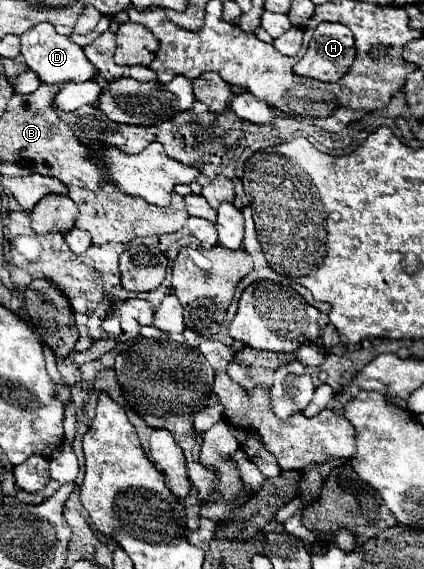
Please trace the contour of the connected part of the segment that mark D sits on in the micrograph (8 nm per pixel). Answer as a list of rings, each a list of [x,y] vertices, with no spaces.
[[[40,22],[34,28],[26,30],[22,36],[22,50],[20,54],[24,56],[26,66],[38,76],[40,82],[46,84],[64,84],[64,82],[86,82],[92,76],[96,76],[96,68],[86,60],[84,50],[74,44],[68,36],[60,36],[54,26],[48,22]]]

